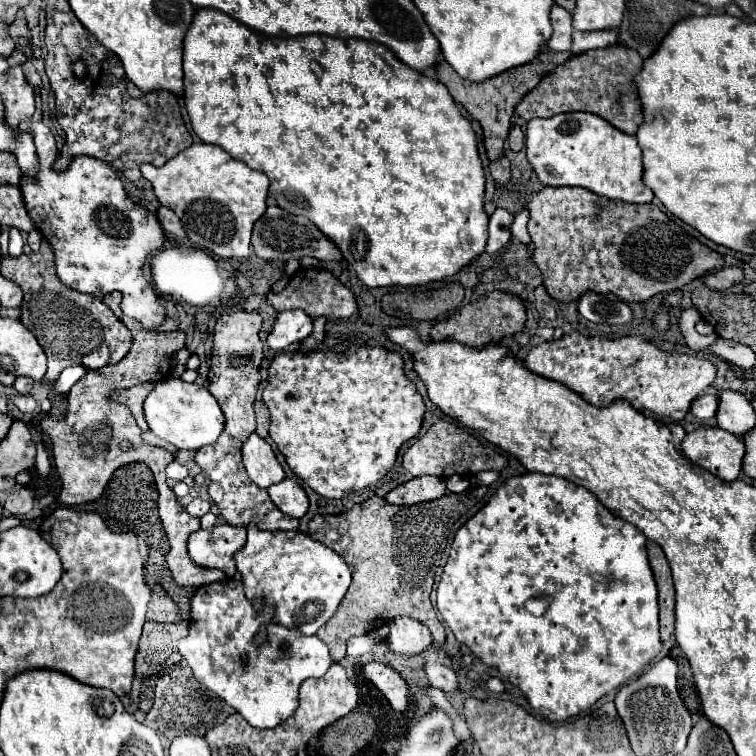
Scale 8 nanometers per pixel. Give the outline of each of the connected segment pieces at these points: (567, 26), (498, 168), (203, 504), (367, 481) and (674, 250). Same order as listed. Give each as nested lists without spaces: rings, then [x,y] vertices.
[[[553,7],[551,9],[551,25],[553,25],[553,35],[547,39],[547,49],[551,51],[569,51],[571,43],[571,13],[565,11],[563,7]]]
[[[503,155],[497,161],[491,161],[489,171],[497,183],[507,183],[509,181],[509,159]]]
[[[193,499],[189,505],[187,505],[187,511],[193,515],[193,517],[203,517],[207,511],[209,511],[209,501],[205,499]]]
[[[351,343],[341,353],[331,349],[319,349],[307,355],[299,351],[277,353],[271,361],[261,399],[271,411],[269,435],[291,471],[327,499],[341,499],[377,483],[395,465],[399,447],[419,433],[425,413],[421,395],[405,379],[403,359],[383,347],[363,347],[357,343]]]
[[[543,187],[541,191],[529,195],[525,209],[529,211],[527,231],[535,245],[533,263],[541,269],[547,293],[557,301],[575,301],[581,293],[595,291],[613,293],[621,301],[633,305],[647,301],[657,293],[681,289],[693,279],[725,265],[723,257],[717,251],[711,251],[703,243],[693,239],[673,221],[665,221],[665,213],[653,203],[629,205],[625,201],[603,199],[581,187]]]

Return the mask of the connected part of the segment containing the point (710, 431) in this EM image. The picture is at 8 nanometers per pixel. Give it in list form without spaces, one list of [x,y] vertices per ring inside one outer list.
[[[701,427],[685,435],[681,451],[691,463],[703,467],[715,477],[735,481],[741,471],[745,443],[719,427]]]

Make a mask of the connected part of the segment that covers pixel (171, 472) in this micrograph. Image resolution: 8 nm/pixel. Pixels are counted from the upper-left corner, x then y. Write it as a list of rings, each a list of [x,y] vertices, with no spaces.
[[[173,461],[167,465],[167,477],[173,481],[183,481],[187,477],[187,469],[183,465],[179,465],[177,461]]]

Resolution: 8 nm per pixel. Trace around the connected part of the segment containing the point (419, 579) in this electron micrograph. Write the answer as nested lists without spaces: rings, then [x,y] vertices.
[[[471,487],[463,493],[457,493],[457,495],[449,493],[437,501],[419,503],[419,505],[411,505],[411,507],[409,505],[397,507],[397,505],[387,503],[381,497],[371,497],[341,515],[323,515],[323,517],[317,515],[309,521],[309,535],[313,539],[321,541],[323,545],[331,547],[333,551],[337,551],[353,571],[353,583],[351,583],[345,599],[341,601],[337,615],[333,615],[333,619],[329,619],[329,623],[325,623],[325,627],[321,627],[321,631],[317,631],[317,637],[329,645],[331,657],[335,661],[341,661],[345,657],[345,643],[349,637],[365,635],[365,633],[385,625],[391,617],[417,619],[419,623],[429,627],[433,636],[433,645],[441,645],[445,641],[443,625],[441,625],[441,621],[437,621],[433,605],[429,601],[433,577],[441,563],[443,553],[447,553],[451,549],[451,541],[453,541],[455,533],[459,531],[459,527],[487,503],[489,495],[491,495],[491,487]]]

